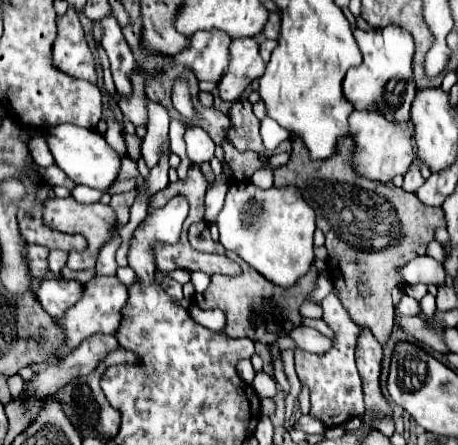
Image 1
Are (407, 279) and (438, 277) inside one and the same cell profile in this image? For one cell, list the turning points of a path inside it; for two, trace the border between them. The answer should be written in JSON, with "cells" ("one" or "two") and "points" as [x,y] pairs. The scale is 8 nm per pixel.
{"cells":"one","points":[[423,270]]}

